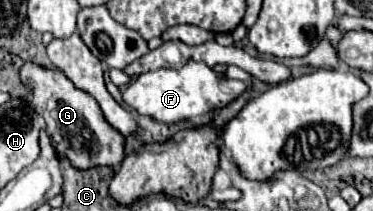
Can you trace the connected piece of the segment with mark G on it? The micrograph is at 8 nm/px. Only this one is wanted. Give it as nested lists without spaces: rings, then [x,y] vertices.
[[[26,63],[20,71],[20,77],[22,83],[28,85],[32,91],[30,105],[38,115],[44,117],[46,131],[52,137],[56,151],[68,157],[70,163],[74,163],[74,167],[78,169],[90,169],[98,165],[114,167],[124,159],[122,135],[118,135],[118,131],[114,131],[106,123],[98,101],[88,93],[76,89],[74,83],[70,83],[70,79],[62,75],[62,71],[44,69],[34,63]]]

